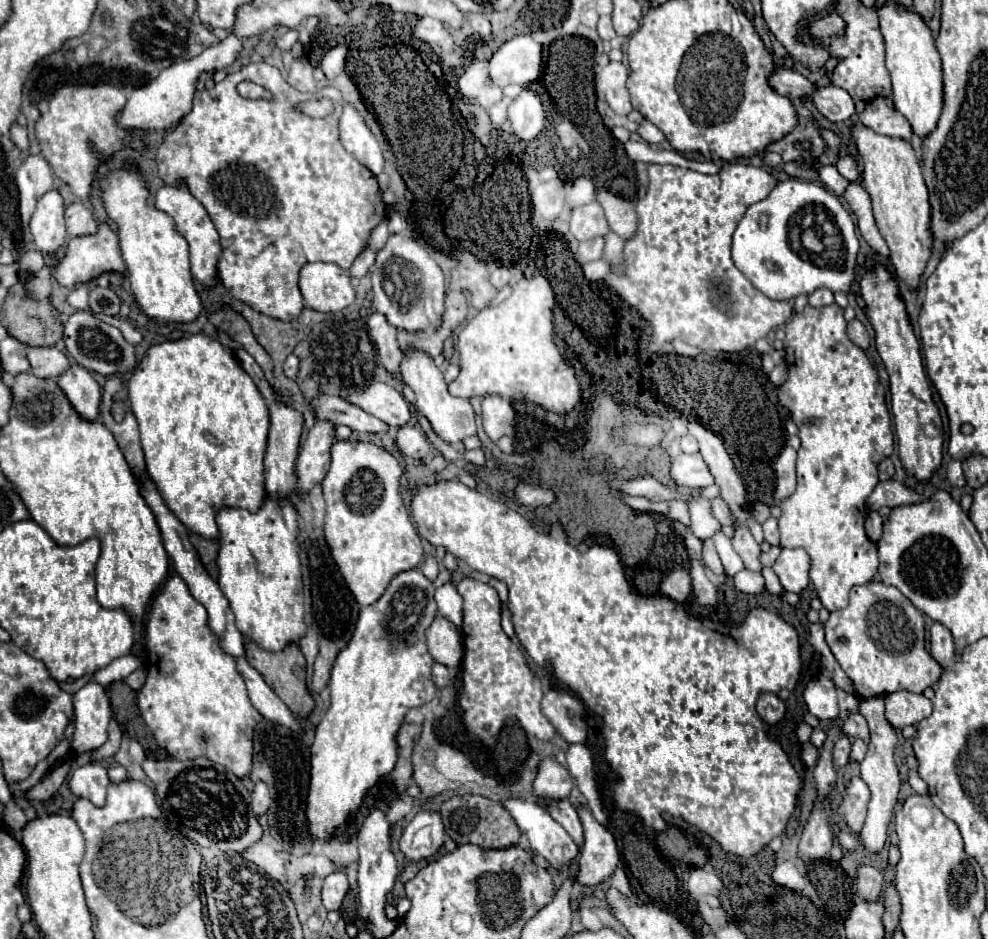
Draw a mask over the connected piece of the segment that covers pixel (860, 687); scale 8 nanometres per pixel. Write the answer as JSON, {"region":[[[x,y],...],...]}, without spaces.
{"region":[[[868,582],[862,586],[854,586],[850,590],[850,604],[842,610],[830,612],[830,618],[824,624],[824,630],[826,630],[826,644],[830,646],[842,670],[854,682],[856,694],[860,694],[862,698],[886,696],[896,690],[910,690],[920,694],[924,692],[924,688],[934,686],[944,672],[944,668],[926,650],[924,614],[898,588],[886,586],[882,582]]]}

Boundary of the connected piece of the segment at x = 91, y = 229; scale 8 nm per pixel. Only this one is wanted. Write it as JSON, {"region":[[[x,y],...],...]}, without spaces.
{"region":[[[74,202],[66,208],[66,230],[68,236],[88,236],[98,232],[98,220],[88,206]]]}

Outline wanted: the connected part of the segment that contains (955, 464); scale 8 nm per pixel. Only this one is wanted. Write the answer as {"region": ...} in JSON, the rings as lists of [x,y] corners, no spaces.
{"region":[[[950,460],[950,462],[948,462],[948,478],[950,478],[950,482],[952,482],[954,486],[958,486],[958,488],[962,488],[962,486],[966,484],[964,474],[962,474],[962,466],[960,466],[958,460]]]}

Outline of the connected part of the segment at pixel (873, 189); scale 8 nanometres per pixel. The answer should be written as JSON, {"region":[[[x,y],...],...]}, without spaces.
{"region":[[[862,124],[852,126],[852,138],[858,154],[862,156],[862,184],[872,198],[876,226],[890,246],[890,258],[896,268],[896,274],[910,288],[918,288],[918,280],[932,254],[932,234],[928,230],[928,190],[914,148],[908,140],[880,136],[878,132],[872,132],[872,128]]]}

